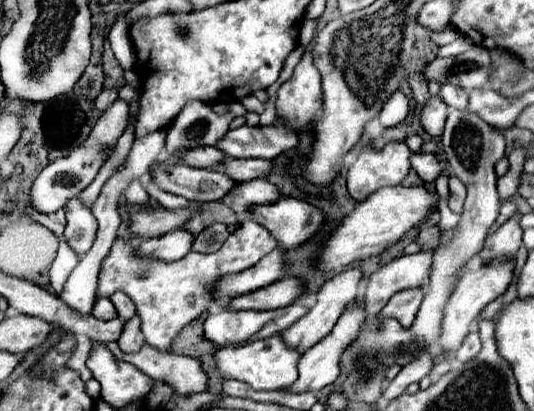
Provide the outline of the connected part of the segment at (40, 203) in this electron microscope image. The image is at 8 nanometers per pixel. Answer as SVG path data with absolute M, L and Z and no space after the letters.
M117 99L97 121L97 125L93 127L91 135L67 157L61 157L53 163L49 163L35 179L33 187L31 187L31 205L35 211L51 215L57 209L65 207L65 201L69 197L79 195L97 175L97 171L101 169L101 165L105 163L105 159L109 157L109 151L115 147L117 139L123 135L125 127L127 127L127 115L129 115L129 105L123 99Z

